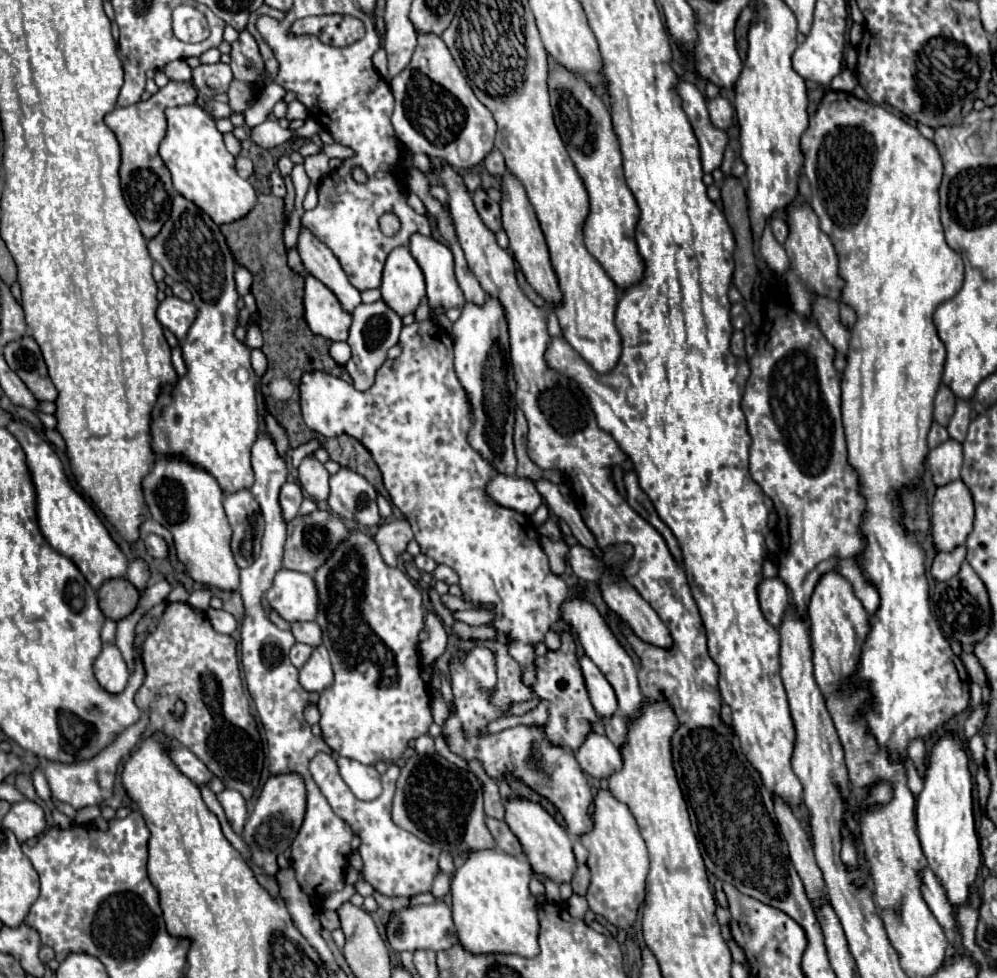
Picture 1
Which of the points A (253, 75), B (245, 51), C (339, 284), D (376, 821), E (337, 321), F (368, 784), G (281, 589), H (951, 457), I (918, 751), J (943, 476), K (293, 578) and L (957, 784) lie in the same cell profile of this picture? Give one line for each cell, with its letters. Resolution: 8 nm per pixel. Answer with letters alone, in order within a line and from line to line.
A B
C
D
E
F
G K
H J
I
L

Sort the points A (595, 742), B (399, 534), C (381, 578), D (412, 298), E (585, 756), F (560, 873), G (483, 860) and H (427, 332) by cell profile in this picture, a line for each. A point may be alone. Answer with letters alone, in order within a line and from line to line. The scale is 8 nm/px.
A E
B
C
D
F
G
H

